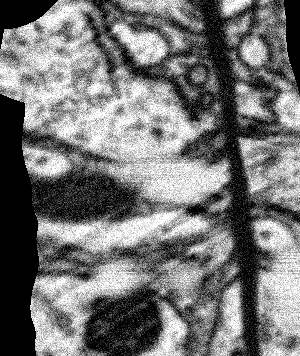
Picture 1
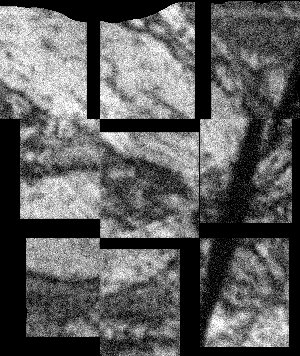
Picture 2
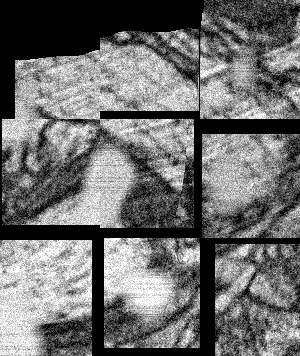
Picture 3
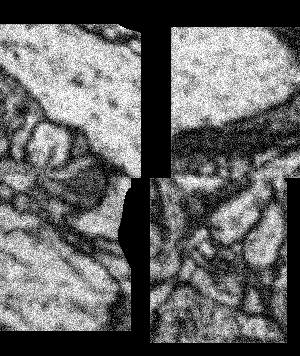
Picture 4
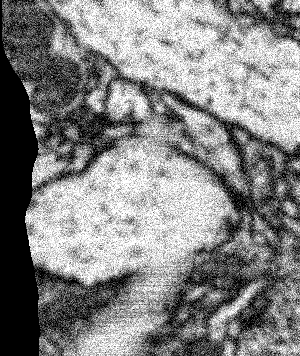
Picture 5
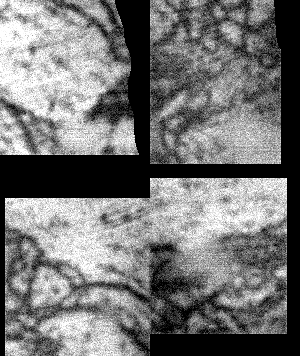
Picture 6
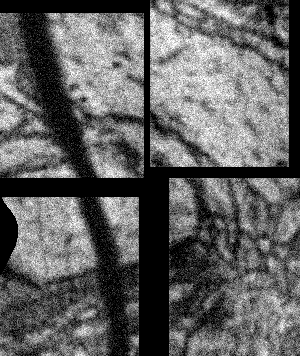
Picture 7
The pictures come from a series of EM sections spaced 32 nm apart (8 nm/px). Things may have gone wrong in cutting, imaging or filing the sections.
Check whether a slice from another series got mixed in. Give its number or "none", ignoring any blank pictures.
1

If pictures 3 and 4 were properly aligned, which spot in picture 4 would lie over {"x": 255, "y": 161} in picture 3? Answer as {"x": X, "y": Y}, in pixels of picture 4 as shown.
{"x": 57, "y": 306}

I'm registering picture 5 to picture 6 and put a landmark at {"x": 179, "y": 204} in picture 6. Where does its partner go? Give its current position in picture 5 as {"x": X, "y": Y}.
{"x": 92, "y": 236}

